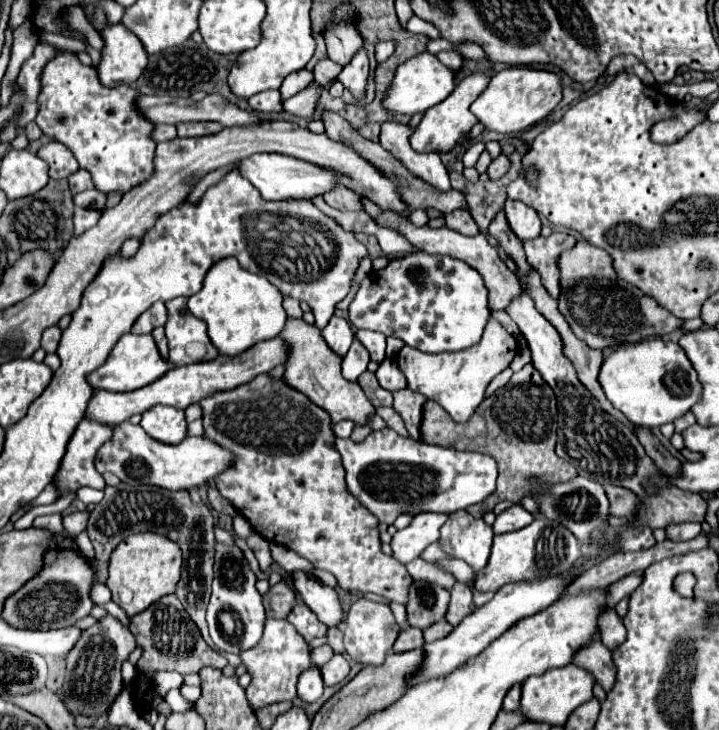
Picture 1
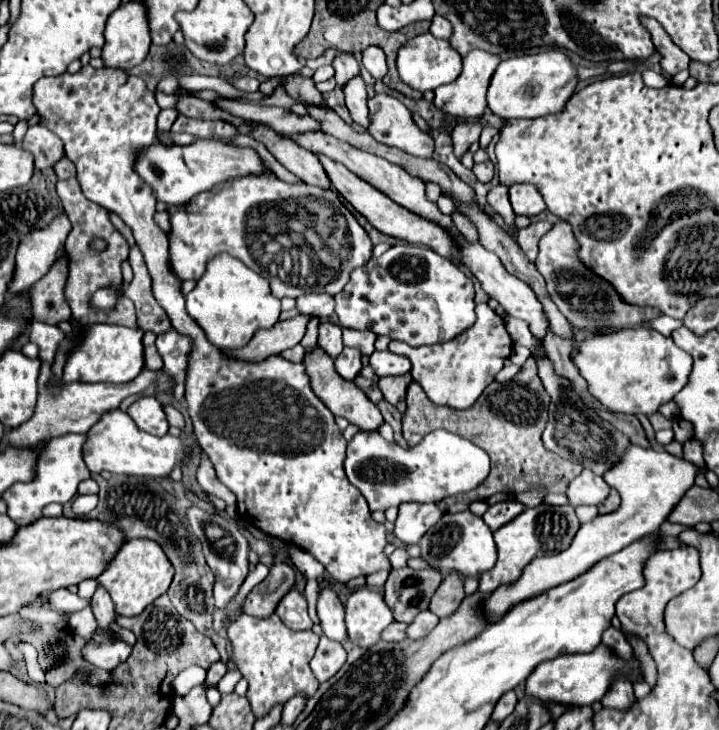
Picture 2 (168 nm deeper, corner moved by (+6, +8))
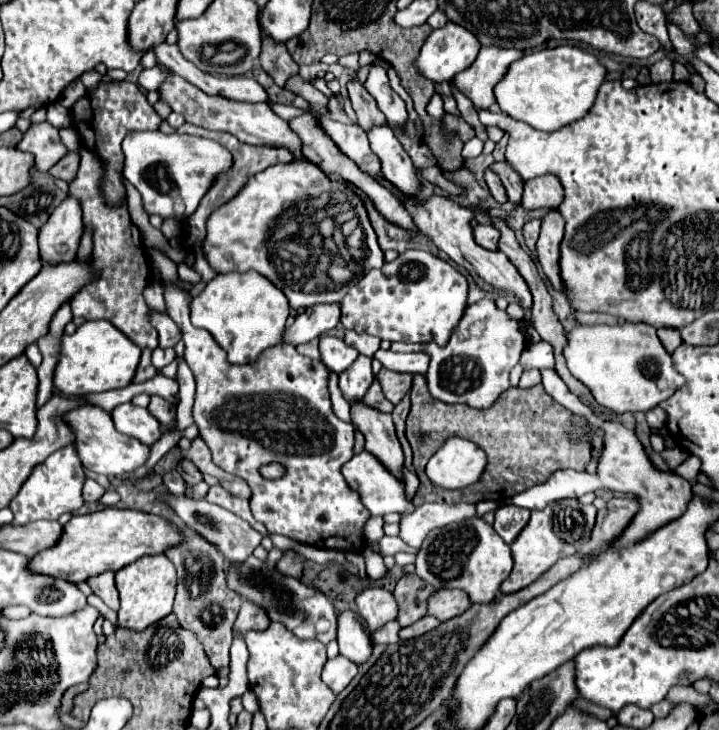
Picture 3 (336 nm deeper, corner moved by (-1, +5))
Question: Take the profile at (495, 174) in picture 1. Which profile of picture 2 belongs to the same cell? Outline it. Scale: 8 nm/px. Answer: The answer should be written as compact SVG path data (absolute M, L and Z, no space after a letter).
M487 161L487 163L477 163L477 165L473 167L473 173L475 173L475 177L477 177L481 183L489 183L489 181L493 179L493 175L495 175L493 163L491 163L491 161Z

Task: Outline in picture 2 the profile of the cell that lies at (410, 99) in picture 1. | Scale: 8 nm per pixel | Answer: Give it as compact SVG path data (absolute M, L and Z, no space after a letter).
M423 33L417 35L413 39L409 39L401 49L399 49L399 57L397 57L397 69L401 79L417 89L417 91L433 91L439 85L451 83L455 77L459 77L461 73L461 55L451 47L451 43L447 39L437 39L431 33Z

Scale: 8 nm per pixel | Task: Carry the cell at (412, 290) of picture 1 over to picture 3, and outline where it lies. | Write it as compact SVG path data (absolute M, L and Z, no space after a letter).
M406 250L394 262L370 270L348 290L340 306L340 322L358 334L372 334L390 342L436 342L444 346L466 312L468 280L432 252Z

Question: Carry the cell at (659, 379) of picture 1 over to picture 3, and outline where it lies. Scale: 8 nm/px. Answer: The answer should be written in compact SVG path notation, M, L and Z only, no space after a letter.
M626 322L622 326L606 326L606 324L578 326L568 332L568 344L564 346L564 356L566 356L566 364L568 364L568 370L572 372L572 376L578 378L584 386L588 386L588 390L592 392L592 396L596 398L596 402L602 408L608 408L616 414L648 412L648 410L656 408L660 402L664 402L666 398L670 398L670 394L674 394L674 390L678 390L678 386L686 384L682 374L678 374L678 370L674 370L674 358L662 346L662 342L656 334L656 328L650 324L644 324L644 322L636 322L636 324Z

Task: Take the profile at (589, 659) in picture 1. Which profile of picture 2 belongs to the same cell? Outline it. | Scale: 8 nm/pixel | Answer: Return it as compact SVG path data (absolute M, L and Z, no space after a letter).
M615 683L615 687L611 687L611 691L603 697L603 707L611 707L611 709L619 709L619 711L627 711L631 709L631 705L635 703L635 695L633 695L633 687L631 683Z

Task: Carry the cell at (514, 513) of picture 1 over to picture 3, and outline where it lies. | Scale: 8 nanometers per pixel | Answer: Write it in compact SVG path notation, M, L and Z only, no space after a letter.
M502 504L496 510L496 520L494 520L494 530L502 536L506 544L512 544L512 540L520 534L520 530L526 526L530 518L530 510L518 508L512 504Z

